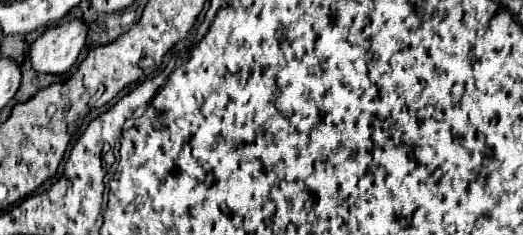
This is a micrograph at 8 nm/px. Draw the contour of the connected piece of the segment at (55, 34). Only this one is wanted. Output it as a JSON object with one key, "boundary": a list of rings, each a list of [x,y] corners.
{"boundary":[[[71,21],[47,29],[29,47],[29,61],[37,73],[63,75],[77,61],[85,45],[87,27],[83,21]]]}

